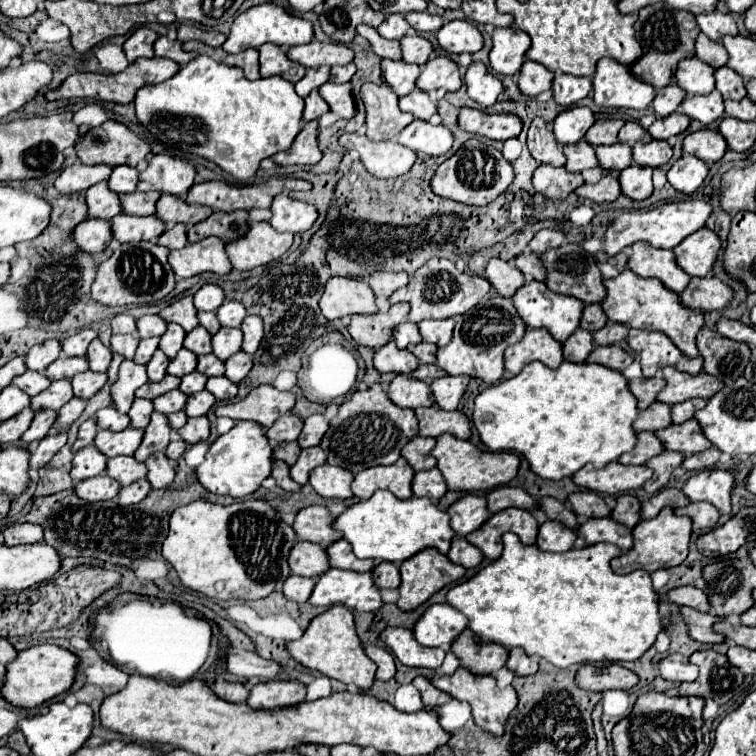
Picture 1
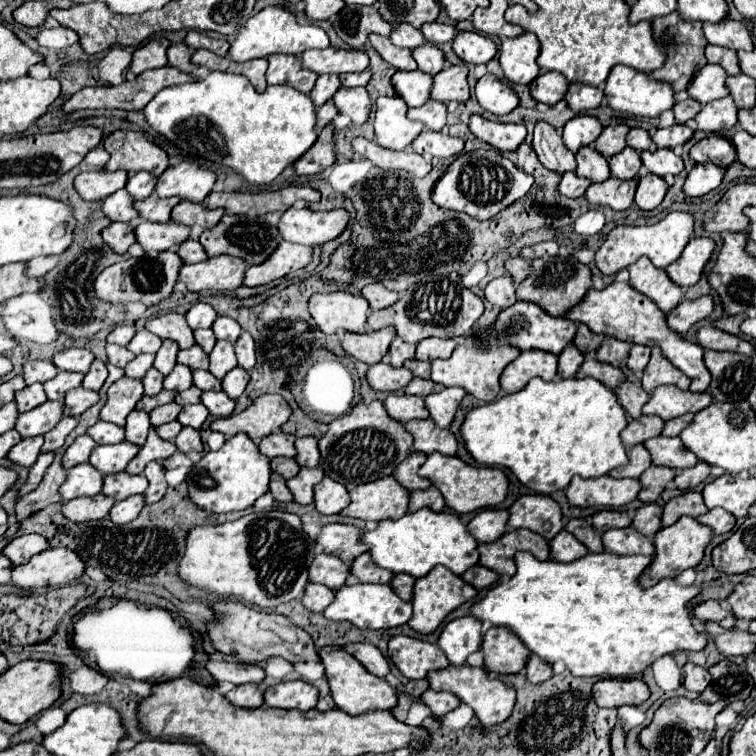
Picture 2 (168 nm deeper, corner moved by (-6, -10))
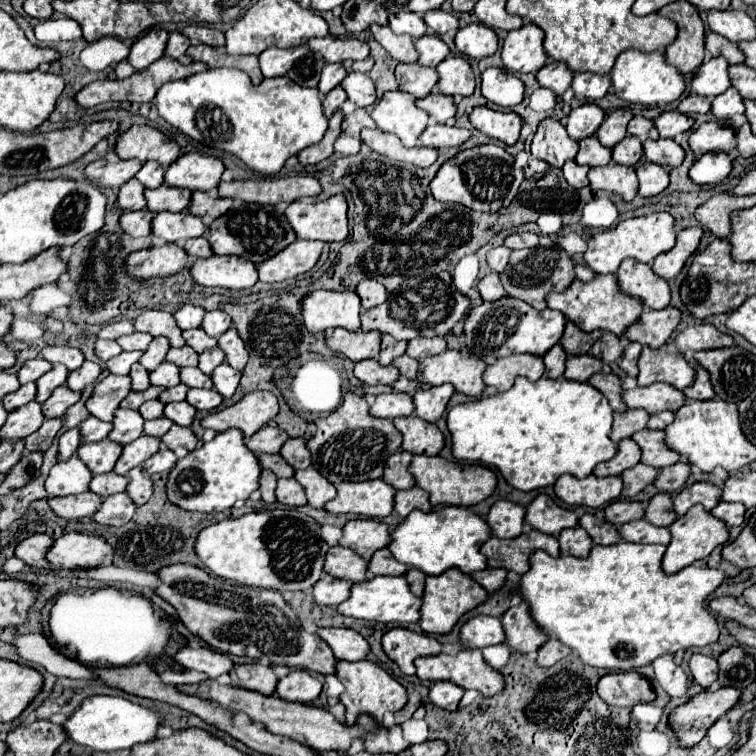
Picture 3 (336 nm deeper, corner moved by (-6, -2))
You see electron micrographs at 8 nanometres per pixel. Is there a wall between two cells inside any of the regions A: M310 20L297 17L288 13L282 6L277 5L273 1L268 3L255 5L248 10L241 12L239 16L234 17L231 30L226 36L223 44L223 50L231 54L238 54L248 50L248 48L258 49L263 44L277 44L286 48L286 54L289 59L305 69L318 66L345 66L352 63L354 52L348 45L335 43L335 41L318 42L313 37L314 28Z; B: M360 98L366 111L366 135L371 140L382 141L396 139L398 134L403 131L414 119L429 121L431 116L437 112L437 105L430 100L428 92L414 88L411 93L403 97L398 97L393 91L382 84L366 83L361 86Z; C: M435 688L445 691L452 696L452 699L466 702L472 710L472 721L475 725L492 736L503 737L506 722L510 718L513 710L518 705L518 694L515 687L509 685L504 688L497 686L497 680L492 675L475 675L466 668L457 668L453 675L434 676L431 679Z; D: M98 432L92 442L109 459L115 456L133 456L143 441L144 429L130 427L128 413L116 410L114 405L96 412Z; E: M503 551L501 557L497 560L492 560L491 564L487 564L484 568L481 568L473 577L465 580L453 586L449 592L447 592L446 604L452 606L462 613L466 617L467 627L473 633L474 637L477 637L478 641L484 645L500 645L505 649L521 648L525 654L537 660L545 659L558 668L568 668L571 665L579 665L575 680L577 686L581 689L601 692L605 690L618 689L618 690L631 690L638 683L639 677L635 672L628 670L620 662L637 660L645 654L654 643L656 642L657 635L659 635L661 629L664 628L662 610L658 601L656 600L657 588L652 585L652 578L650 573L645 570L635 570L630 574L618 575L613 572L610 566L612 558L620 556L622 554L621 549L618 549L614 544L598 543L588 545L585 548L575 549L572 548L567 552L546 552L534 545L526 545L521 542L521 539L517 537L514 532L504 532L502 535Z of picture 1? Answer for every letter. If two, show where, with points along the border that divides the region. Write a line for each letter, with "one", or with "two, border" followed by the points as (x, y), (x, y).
A: two, border (314, 39), (300, 44), (286, 49)
B: two, border (398, 97), (398, 106), (403, 111), (409, 112), (414, 118)
C: one
D: two, border (130, 427), (118, 431), (105, 428), (98, 429)
E: two, border (619, 663), (589, 662), (579, 665)

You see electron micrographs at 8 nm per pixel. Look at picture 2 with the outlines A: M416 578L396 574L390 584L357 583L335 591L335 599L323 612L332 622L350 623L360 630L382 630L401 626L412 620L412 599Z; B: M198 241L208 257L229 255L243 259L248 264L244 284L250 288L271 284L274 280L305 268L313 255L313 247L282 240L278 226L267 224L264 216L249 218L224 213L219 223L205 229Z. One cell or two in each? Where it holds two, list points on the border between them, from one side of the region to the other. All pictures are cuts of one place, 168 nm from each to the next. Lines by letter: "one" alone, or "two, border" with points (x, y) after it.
A: two, border (390, 584), (392, 589), (401, 598), (410, 602)
B: two, border (281, 239), (277, 247), (266, 259), (248, 267)

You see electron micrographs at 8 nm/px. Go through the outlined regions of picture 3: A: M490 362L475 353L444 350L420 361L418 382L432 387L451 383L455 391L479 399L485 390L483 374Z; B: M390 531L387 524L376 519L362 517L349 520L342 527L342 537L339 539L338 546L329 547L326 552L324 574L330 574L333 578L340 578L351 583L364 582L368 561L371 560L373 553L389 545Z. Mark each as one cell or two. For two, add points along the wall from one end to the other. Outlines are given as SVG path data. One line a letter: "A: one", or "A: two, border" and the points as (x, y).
A: one
B: two, border (338, 545), (349, 547), (367, 561)

